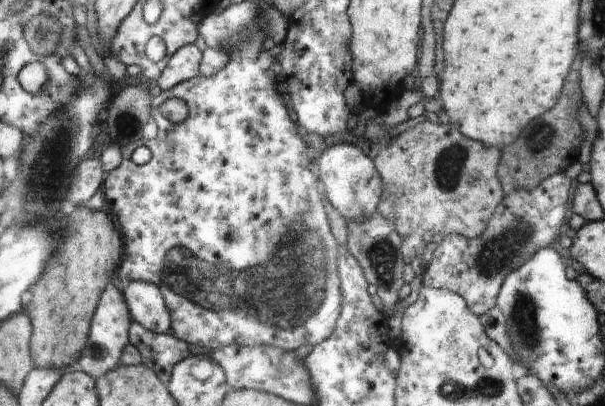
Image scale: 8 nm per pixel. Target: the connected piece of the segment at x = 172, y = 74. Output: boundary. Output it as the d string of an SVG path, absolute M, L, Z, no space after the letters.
M195 44L183 46L177 54L170 56L169 66L156 82L158 89L164 92L180 83L195 81L200 76L203 58L204 53Z

